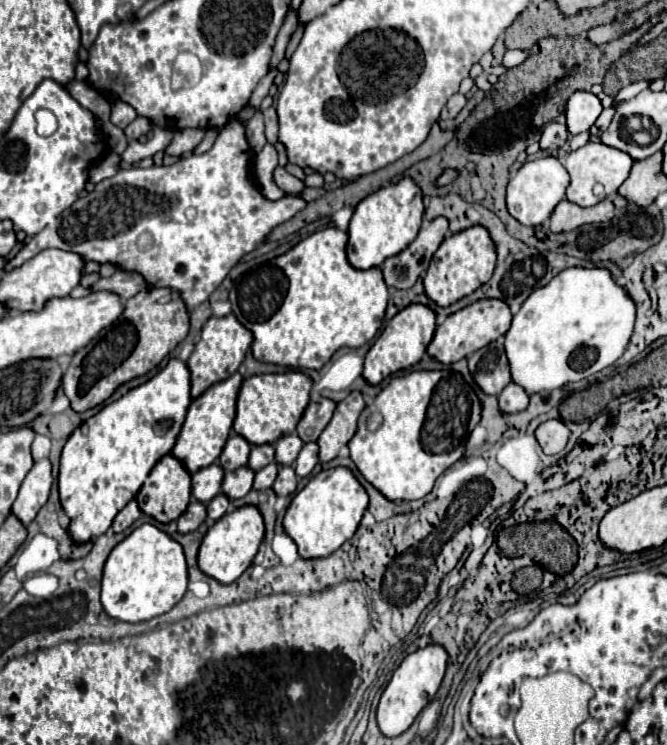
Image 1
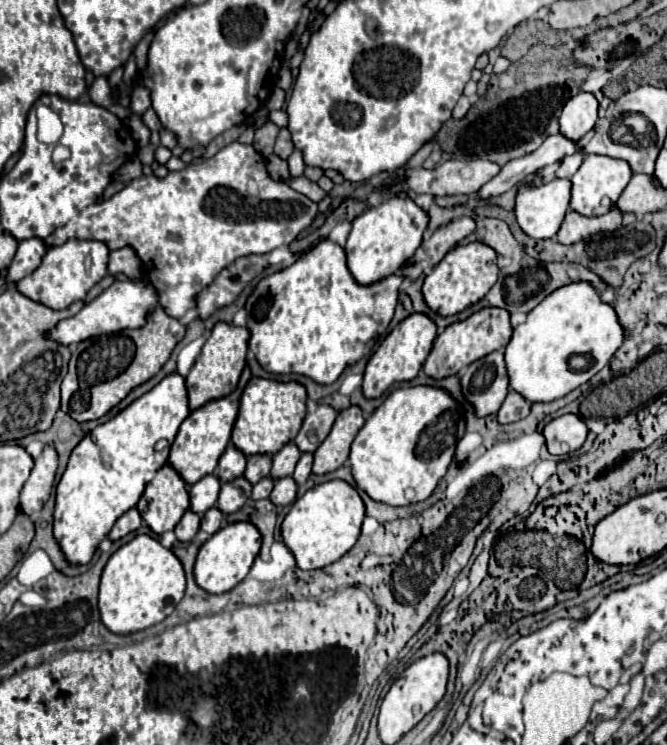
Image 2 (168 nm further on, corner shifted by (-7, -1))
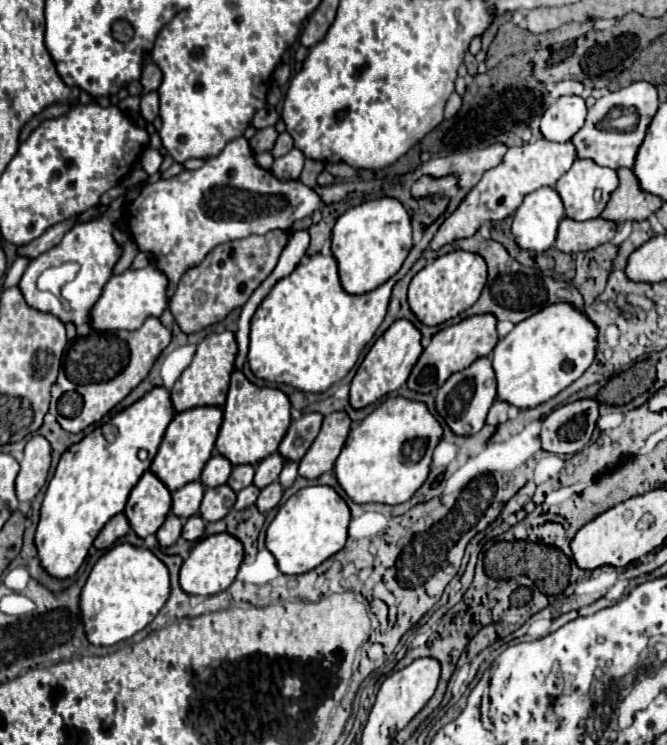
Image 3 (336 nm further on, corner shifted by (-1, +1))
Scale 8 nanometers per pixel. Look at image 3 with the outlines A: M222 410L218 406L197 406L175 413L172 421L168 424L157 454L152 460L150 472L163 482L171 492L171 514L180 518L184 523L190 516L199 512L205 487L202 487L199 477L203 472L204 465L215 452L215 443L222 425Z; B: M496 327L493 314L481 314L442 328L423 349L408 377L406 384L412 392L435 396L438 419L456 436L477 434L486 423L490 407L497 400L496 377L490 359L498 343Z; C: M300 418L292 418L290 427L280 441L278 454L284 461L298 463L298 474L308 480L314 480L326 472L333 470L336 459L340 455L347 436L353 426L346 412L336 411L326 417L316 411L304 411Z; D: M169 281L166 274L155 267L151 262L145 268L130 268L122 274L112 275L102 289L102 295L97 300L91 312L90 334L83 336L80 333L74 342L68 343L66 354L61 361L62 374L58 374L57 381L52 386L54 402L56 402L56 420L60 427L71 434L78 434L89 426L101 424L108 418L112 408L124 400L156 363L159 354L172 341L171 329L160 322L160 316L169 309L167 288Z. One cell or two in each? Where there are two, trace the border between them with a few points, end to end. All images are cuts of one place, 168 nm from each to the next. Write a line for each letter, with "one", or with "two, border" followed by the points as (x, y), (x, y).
A: two, border (198, 481), (189, 481), (171, 492)
B: two, border (489, 357), (478, 357), (465, 368), (456, 371), (437, 390), (435, 395)
C: two, border (324, 417), (319, 431), (298, 463)
D: two, border (158, 319), (155, 316), (149, 316), (133, 330), (92, 329)

